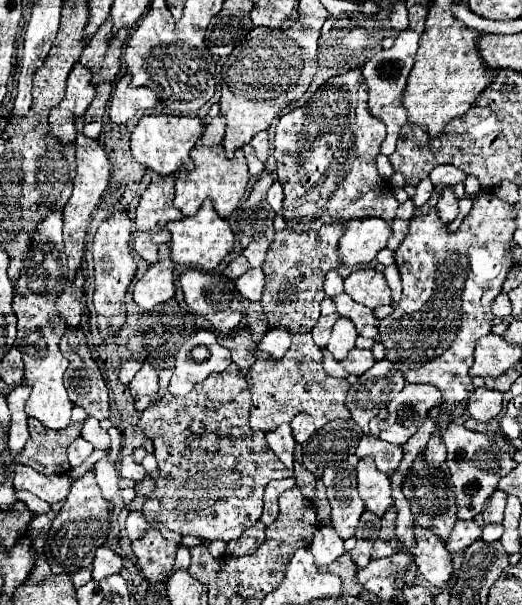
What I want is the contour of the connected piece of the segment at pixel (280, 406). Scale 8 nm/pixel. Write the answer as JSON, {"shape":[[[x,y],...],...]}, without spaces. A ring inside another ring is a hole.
{"shape":[[[309,332],[293,334],[293,344],[281,360],[273,360],[269,354],[257,352],[257,360],[247,372],[247,384],[255,402],[251,408],[251,418],[249,418],[251,428],[269,432],[281,426],[283,422],[289,422],[299,412],[311,414],[315,418],[317,430],[323,428],[331,420],[351,418],[349,410],[345,408],[345,394],[349,388],[349,382],[341,378],[329,378],[323,372],[321,360],[323,360],[321,348],[313,342]],[[265,404],[271,406],[271,414],[275,422],[265,422]]]}

